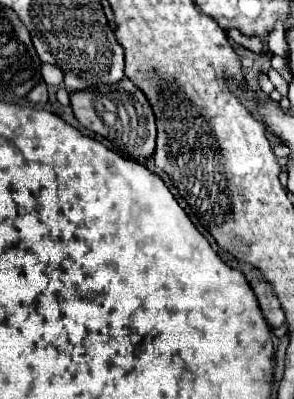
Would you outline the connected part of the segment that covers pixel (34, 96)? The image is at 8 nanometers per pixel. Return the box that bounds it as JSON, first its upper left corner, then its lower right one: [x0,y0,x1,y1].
[27,81,47,105]

